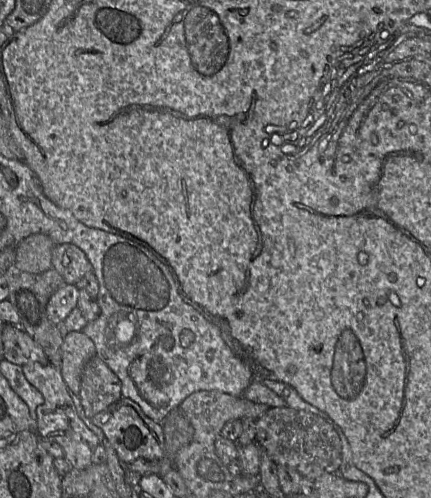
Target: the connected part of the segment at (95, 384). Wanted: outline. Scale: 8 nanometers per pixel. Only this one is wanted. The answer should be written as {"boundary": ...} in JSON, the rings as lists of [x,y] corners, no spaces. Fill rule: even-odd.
{"boundary":[[[98,356],[91,358],[81,374],[79,398],[87,417],[105,410],[122,398],[122,383],[114,371]]]}

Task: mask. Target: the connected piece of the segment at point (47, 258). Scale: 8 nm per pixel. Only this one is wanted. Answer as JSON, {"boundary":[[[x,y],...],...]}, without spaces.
{"boundary":[[[46,234],[29,235],[16,245],[16,267],[32,274],[51,269],[52,249],[55,245]]]}

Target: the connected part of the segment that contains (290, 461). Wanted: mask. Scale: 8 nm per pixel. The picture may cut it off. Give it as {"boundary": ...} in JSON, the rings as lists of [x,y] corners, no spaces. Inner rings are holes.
{"boundary":[[[270,407],[255,420],[255,442],[277,465],[293,468],[302,477],[314,481],[323,474],[338,472],[341,466],[342,445],[335,425],[304,410]]]}

